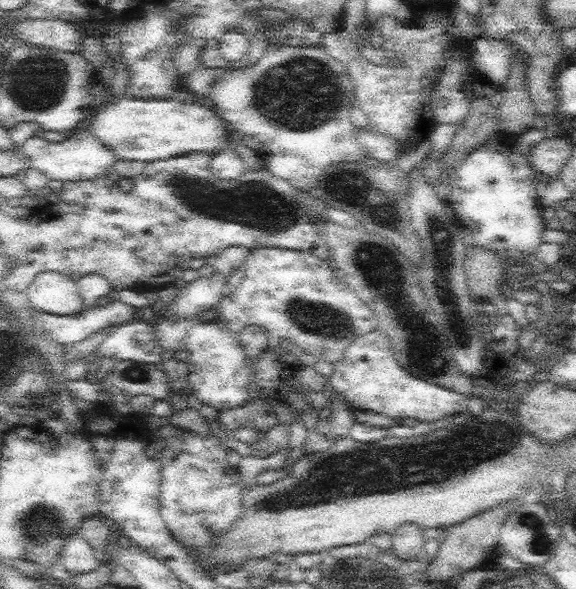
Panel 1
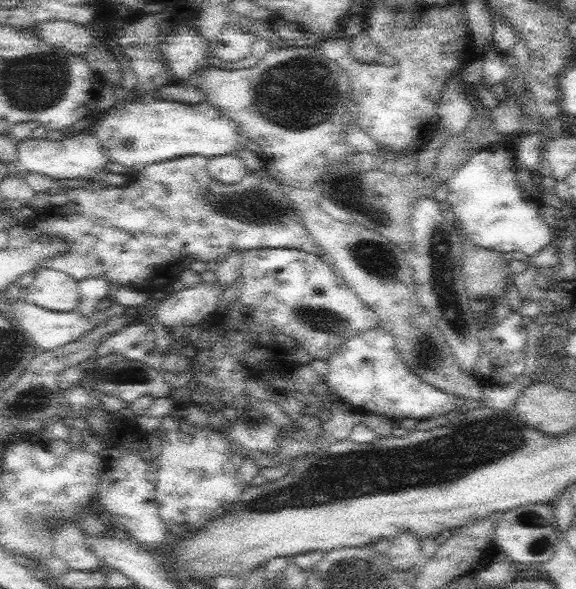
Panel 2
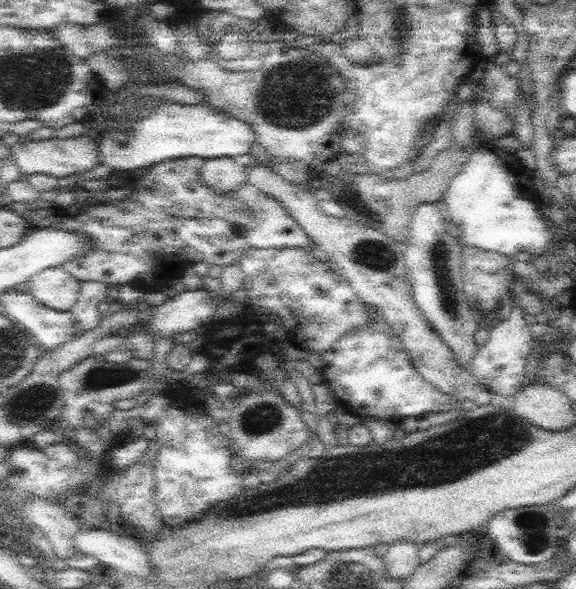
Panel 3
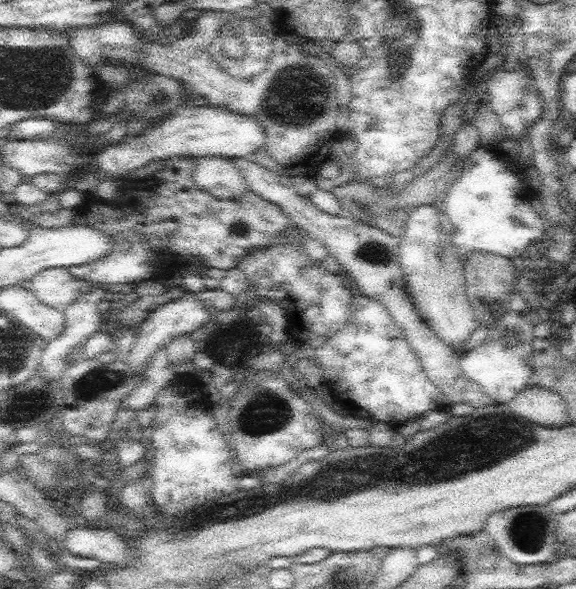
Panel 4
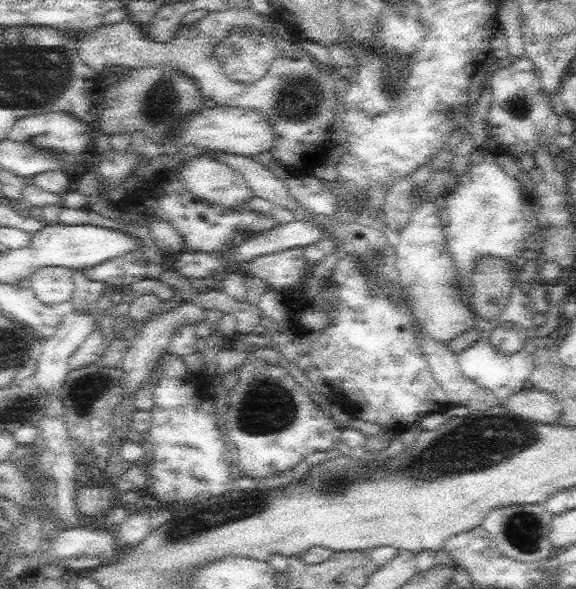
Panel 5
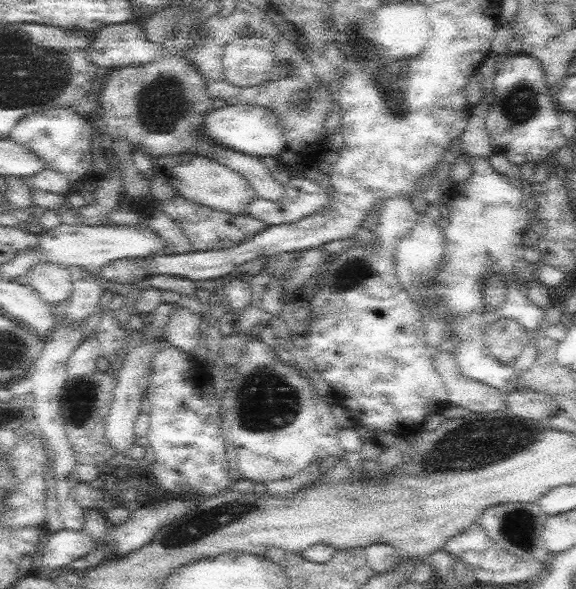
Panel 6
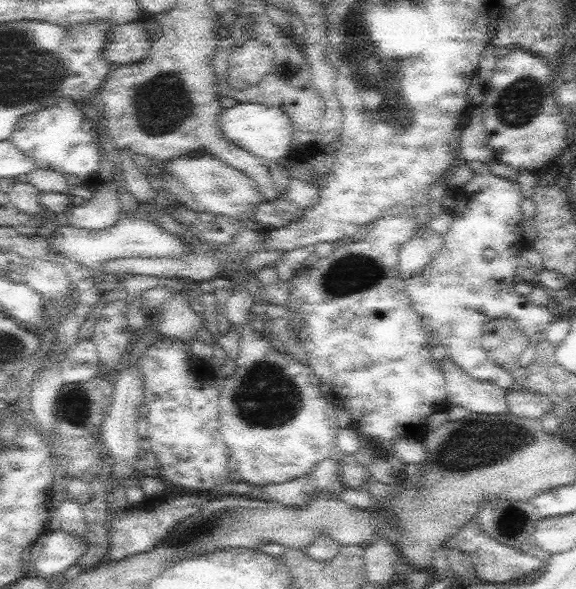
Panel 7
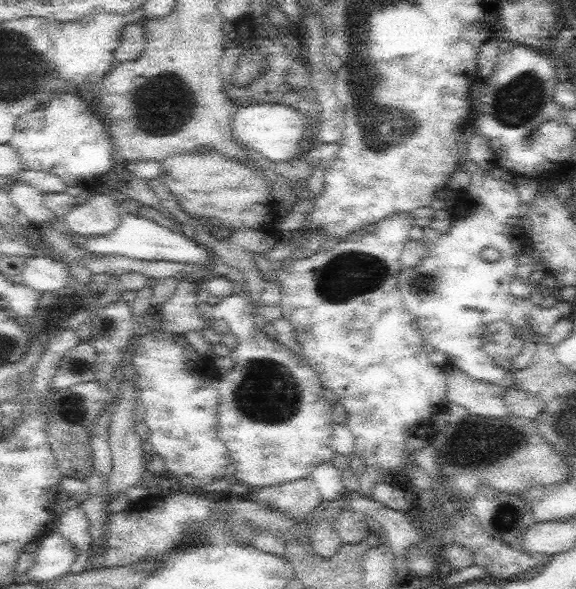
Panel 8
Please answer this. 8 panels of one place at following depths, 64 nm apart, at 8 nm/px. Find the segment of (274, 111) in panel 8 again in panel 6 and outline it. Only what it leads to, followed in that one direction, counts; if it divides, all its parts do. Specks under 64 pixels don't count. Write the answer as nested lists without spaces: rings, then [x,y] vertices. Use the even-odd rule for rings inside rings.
[[[250,104],[226,105],[210,111],[203,120],[203,134],[224,148],[256,157],[278,157],[287,147],[281,120],[269,108]]]

